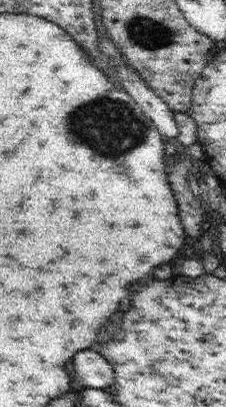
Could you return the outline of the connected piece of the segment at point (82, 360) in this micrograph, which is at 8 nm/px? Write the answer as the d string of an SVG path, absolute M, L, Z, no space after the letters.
M91 349L75 355L75 377L93 390L104 390L115 383L115 373L109 361Z

